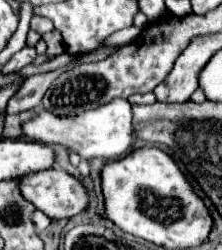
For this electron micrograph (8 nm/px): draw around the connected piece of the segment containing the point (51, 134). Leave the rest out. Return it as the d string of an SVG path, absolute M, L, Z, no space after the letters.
M116 98L96 110L82 112L78 116L56 116L46 110L40 110L30 122L24 124L24 136L34 142L44 144L62 144L70 150L76 150L82 158L104 158L104 160L118 160L126 156L134 148L134 126L132 126L132 106L128 100Z

